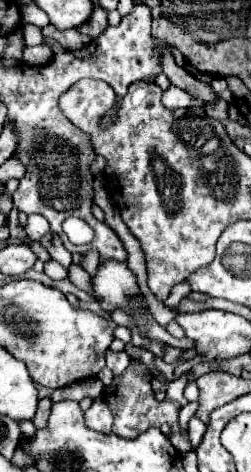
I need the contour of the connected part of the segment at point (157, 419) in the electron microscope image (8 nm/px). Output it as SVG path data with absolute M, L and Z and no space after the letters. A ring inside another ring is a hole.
M133 360L131 366L125 370L125 378L115 378L115 382L111 386L105 388L105 402L109 404L115 422L113 422L113 432L117 436L123 438L135 438L141 432L145 432L147 428L159 428L161 424L169 424L172 428L172 434L169 437L171 444L179 450L179 452L191 452L193 446L187 444L187 440L182 437L179 425L179 406L163 400L159 402L151 390L151 384L147 382L143 370L147 370L147 366L141 360Z

